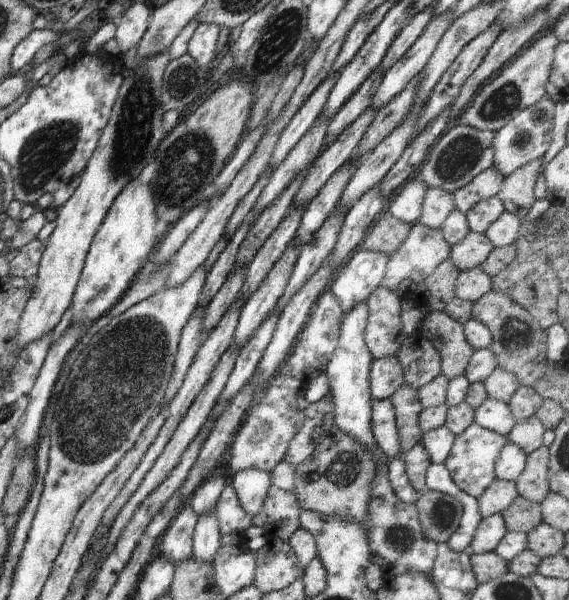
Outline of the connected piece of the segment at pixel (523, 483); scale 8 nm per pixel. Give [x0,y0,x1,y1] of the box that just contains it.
[516,445,549,504]

